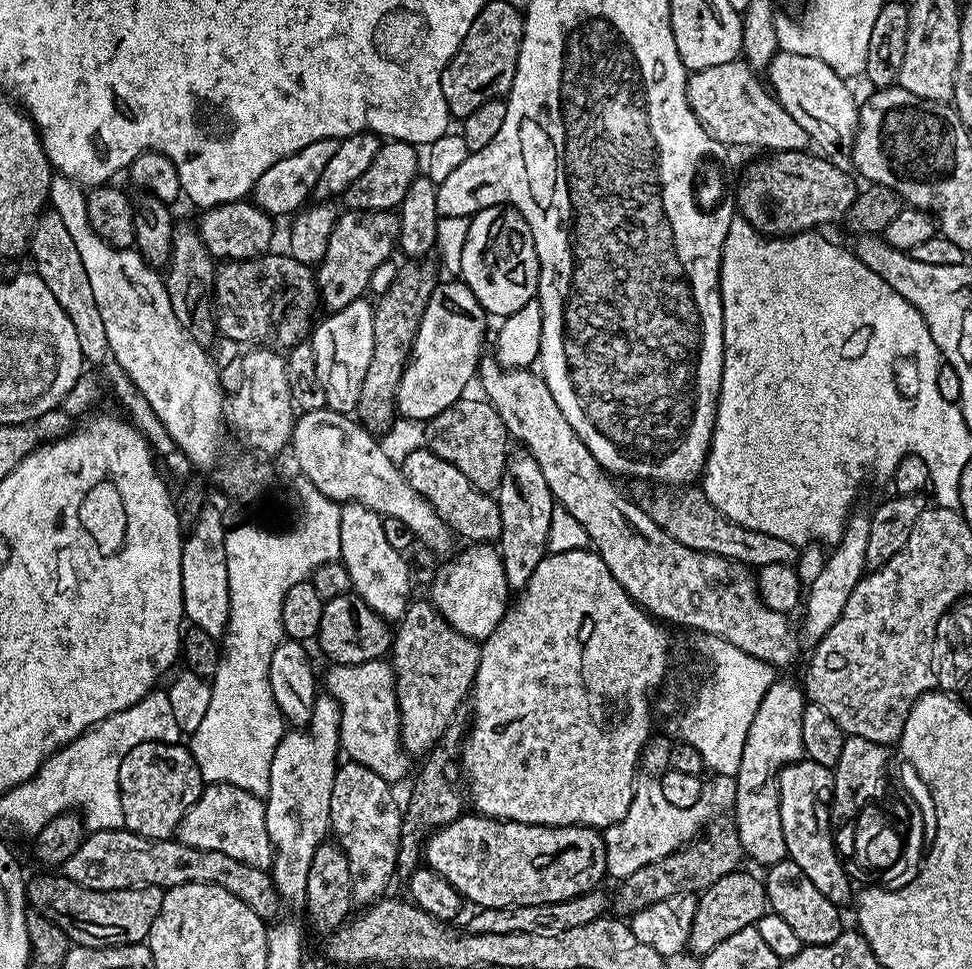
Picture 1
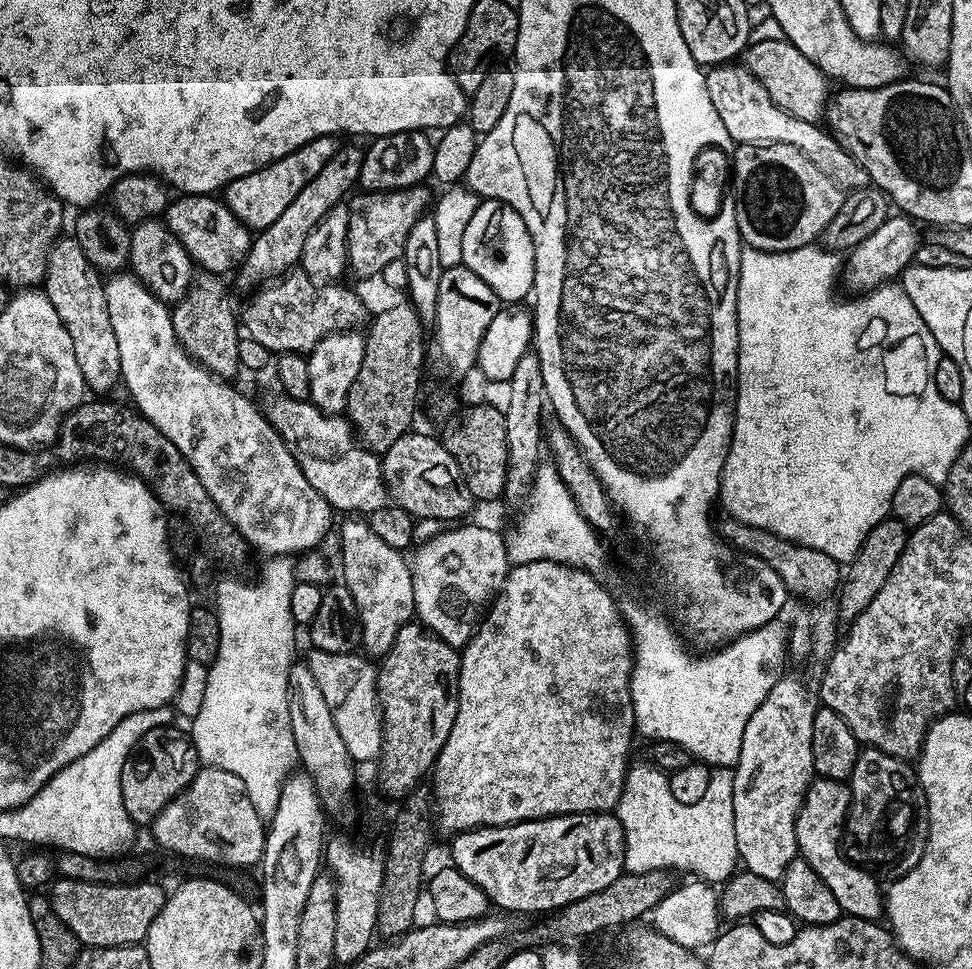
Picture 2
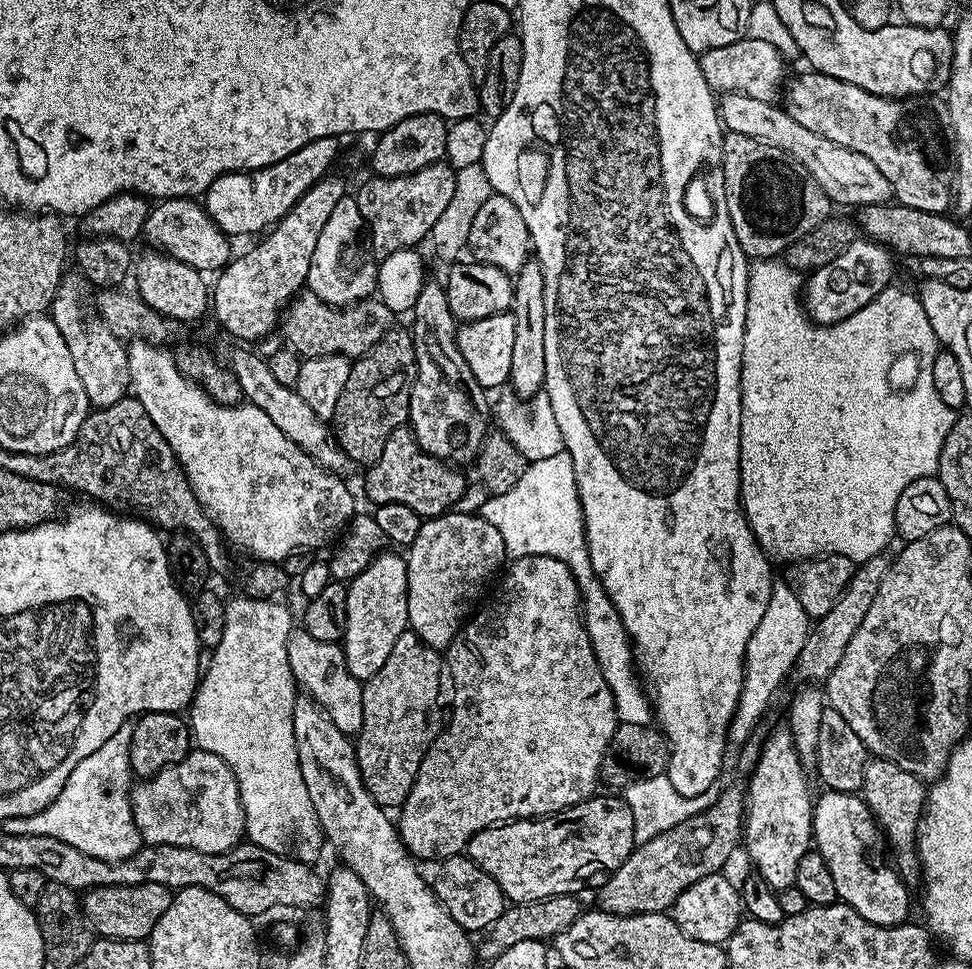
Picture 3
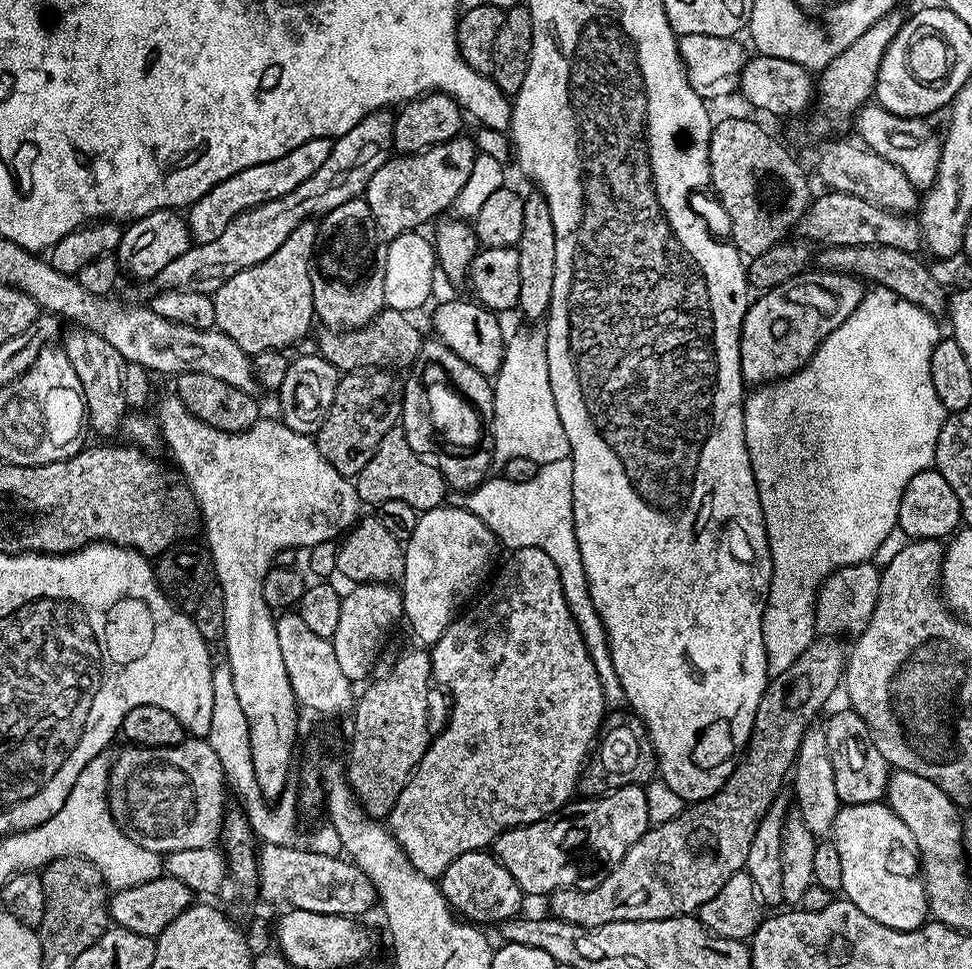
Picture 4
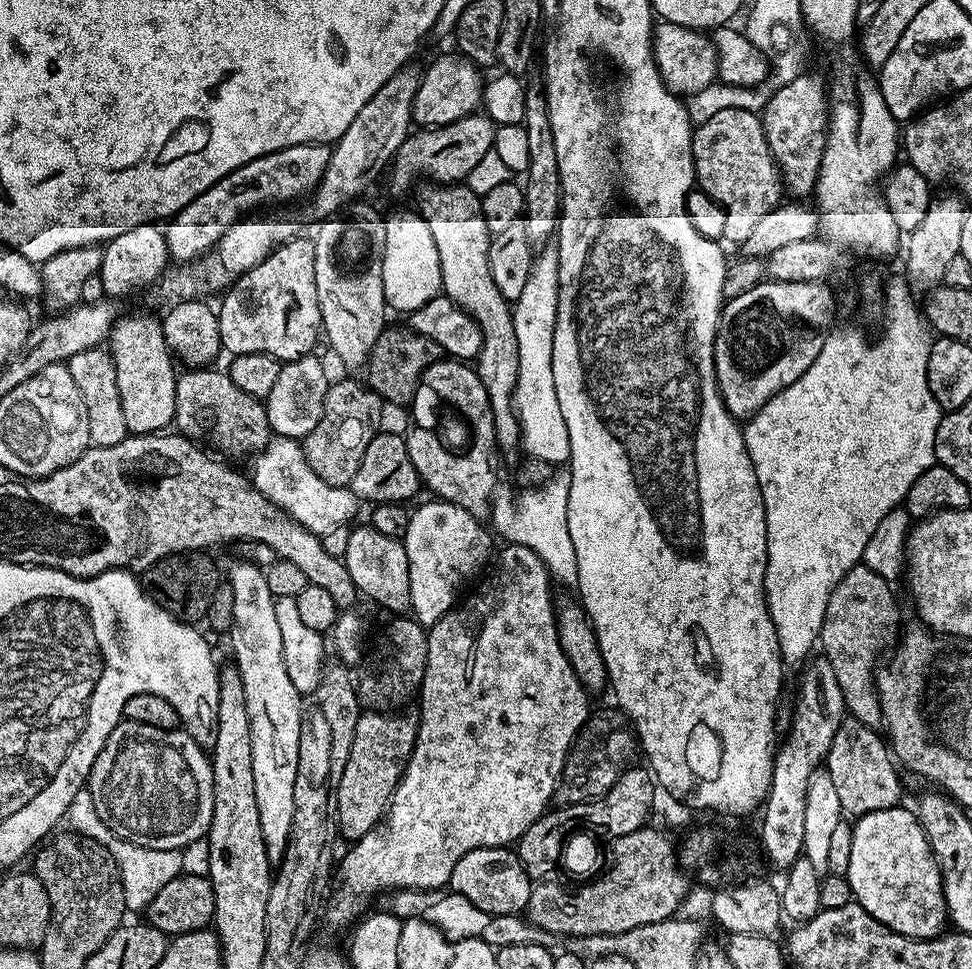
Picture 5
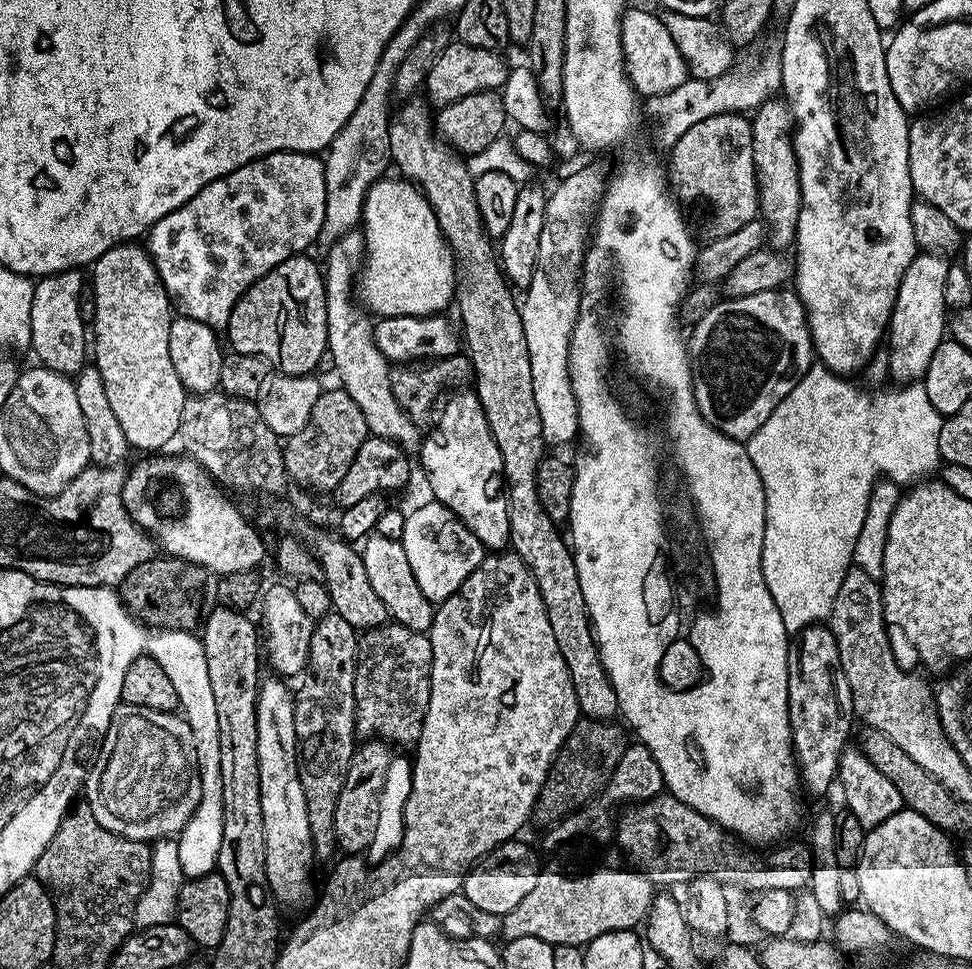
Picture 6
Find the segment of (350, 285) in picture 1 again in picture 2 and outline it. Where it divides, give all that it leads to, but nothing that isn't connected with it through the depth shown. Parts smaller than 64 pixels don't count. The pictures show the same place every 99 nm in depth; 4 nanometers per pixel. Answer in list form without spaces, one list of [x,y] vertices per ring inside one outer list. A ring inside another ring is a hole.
[[[427,187],[399,188],[393,192],[366,192],[353,195],[348,206],[348,267],[351,275],[379,277],[390,262],[401,259],[406,234],[430,208]]]

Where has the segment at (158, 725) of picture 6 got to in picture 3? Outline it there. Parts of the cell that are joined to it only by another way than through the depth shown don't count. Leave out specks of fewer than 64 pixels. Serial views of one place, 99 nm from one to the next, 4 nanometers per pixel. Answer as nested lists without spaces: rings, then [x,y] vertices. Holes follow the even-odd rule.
[[[199,750],[189,751],[183,760],[163,768],[161,772],[133,783],[130,788],[134,822],[140,831],[144,844],[169,844],[170,846],[190,846],[202,850],[202,854],[222,854],[236,847],[245,839],[244,807],[240,797],[240,787],[236,775],[218,758]]]

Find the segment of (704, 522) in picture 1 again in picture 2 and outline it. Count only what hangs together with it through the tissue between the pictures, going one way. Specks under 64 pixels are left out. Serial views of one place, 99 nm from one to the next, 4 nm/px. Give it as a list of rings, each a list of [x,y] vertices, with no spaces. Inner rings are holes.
[[[724,518],[724,521],[722,522],[719,521],[718,532],[719,532],[719,535],[723,536],[724,539],[727,540],[728,543],[731,544],[732,547],[736,549],[736,551],[747,552],[748,555],[750,556],[757,556],[758,558],[762,558],[762,562],[766,562],[766,566],[770,566],[770,570],[774,570],[778,574],[778,576],[782,578],[782,582],[785,584],[785,586],[788,587],[788,591],[789,593],[791,593],[793,597],[803,598],[805,601],[808,601],[808,602],[811,602],[810,600],[820,600],[820,599],[821,599],[820,601],[823,601],[825,598],[828,598],[828,597],[823,598],[823,596],[830,595],[832,591],[833,591],[832,592],[832,595],[833,595],[833,593],[835,593],[837,589],[841,587],[841,584],[842,584],[841,561],[835,560],[834,558],[830,558],[830,554],[822,554],[822,550],[814,550],[810,546],[802,546],[801,544],[795,544],[794,542],[790,542],[789,540],[782,539],[782,537],[779,536],[778,534],[770,534],[770,530],[762,530],[758,526],[750,526],[749,524],[743,524],[741,520],[733,520],[731,518]]]

